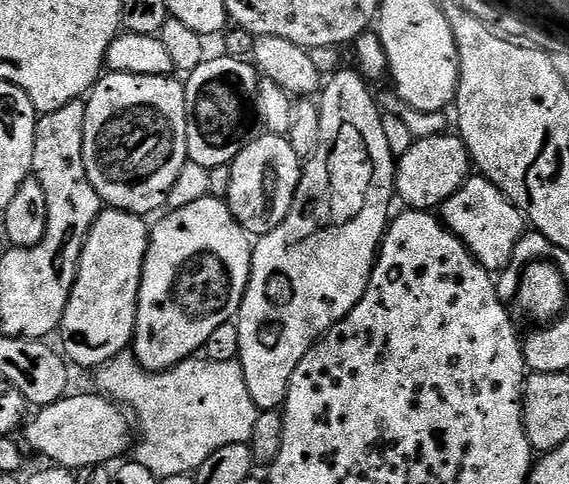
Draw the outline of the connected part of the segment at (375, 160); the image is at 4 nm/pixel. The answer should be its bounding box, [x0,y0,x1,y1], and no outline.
[237,69,397,413]

